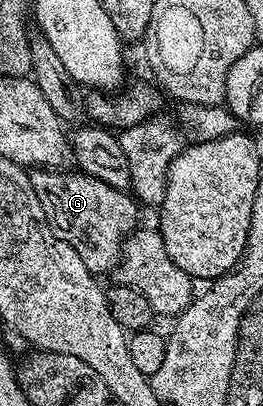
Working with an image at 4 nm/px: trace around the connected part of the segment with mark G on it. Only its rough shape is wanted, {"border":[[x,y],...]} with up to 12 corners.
{"border":[[34,168],[54,235],[94,275],[116,270],[138,228],[126,190]]}

